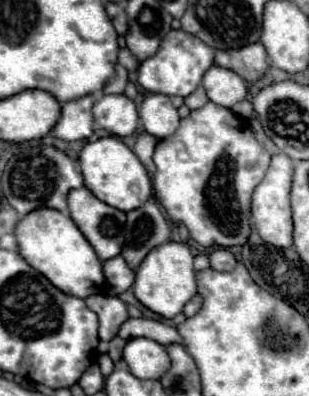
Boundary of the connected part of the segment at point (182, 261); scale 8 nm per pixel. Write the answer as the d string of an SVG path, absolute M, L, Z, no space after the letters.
M174 240L160 244L144 258L144 262L136 270L136 280L132 284L134 296L152 312L164 318L176 316L178 312L182 312L184 304L196 294L196 272L192 268L192 260L192 252L186 244Z

